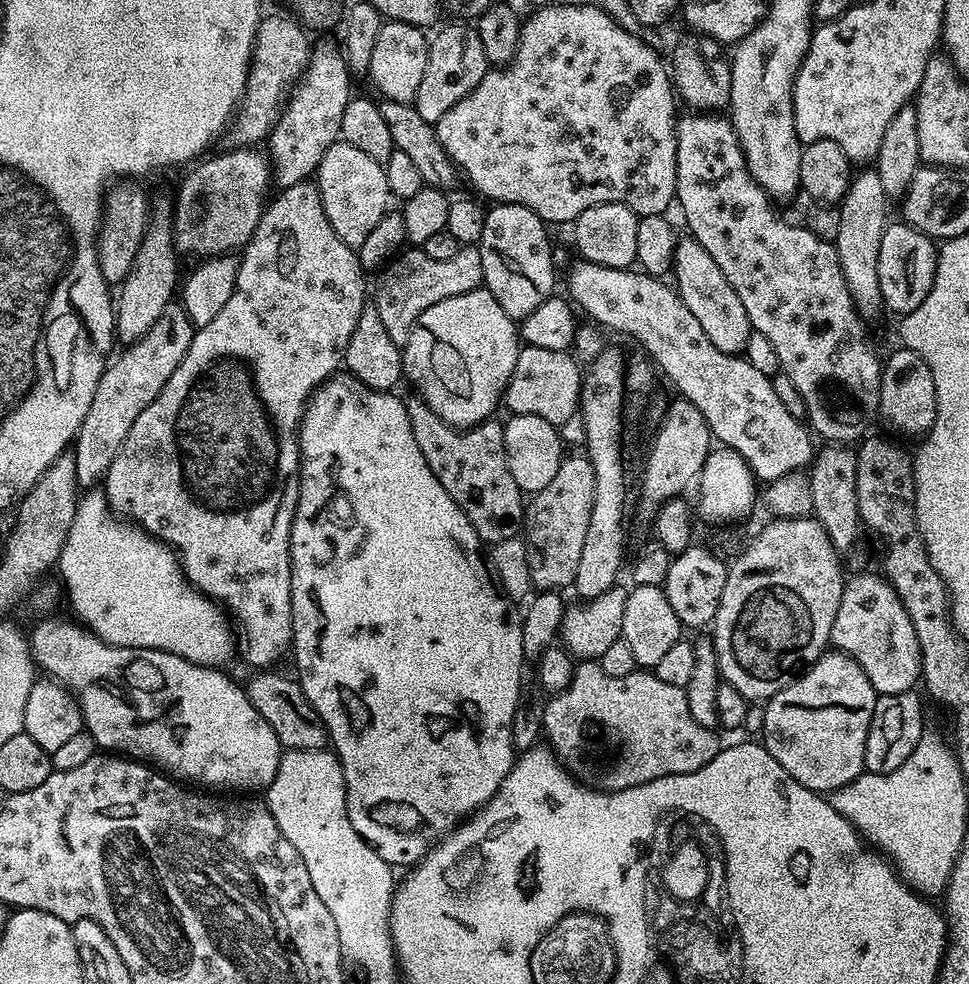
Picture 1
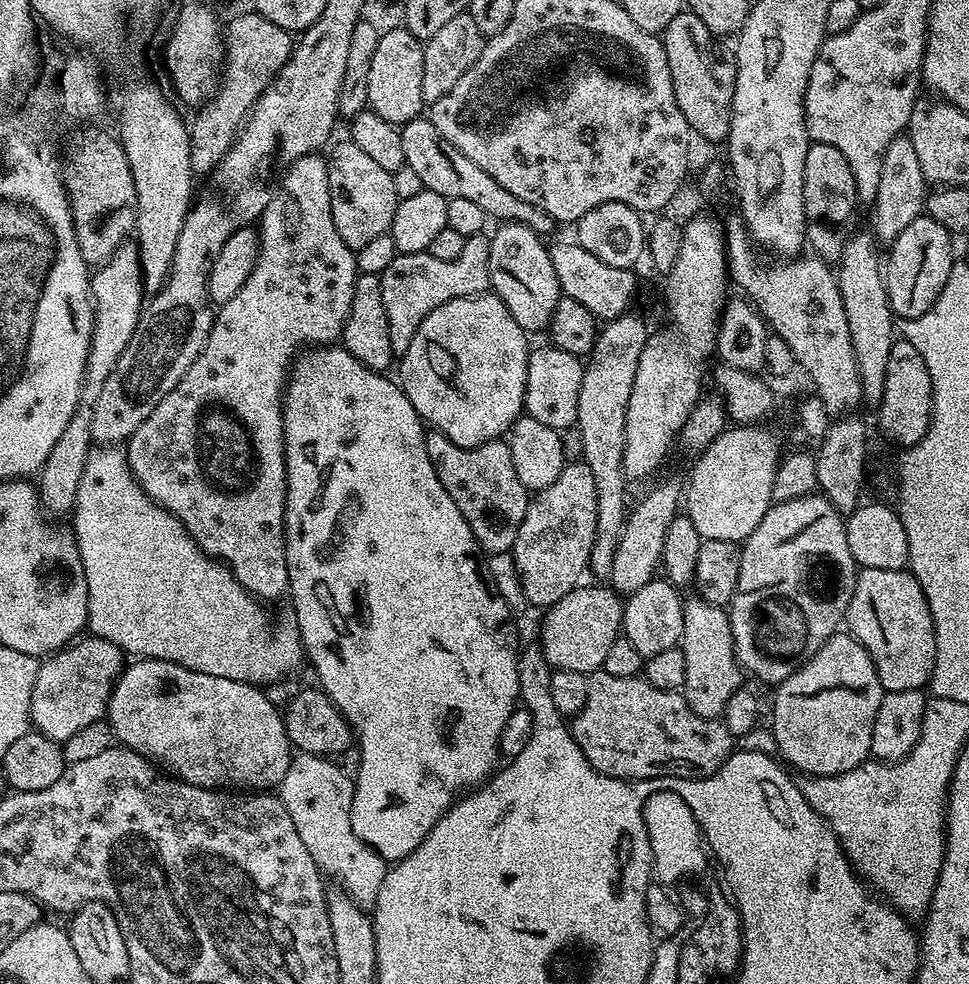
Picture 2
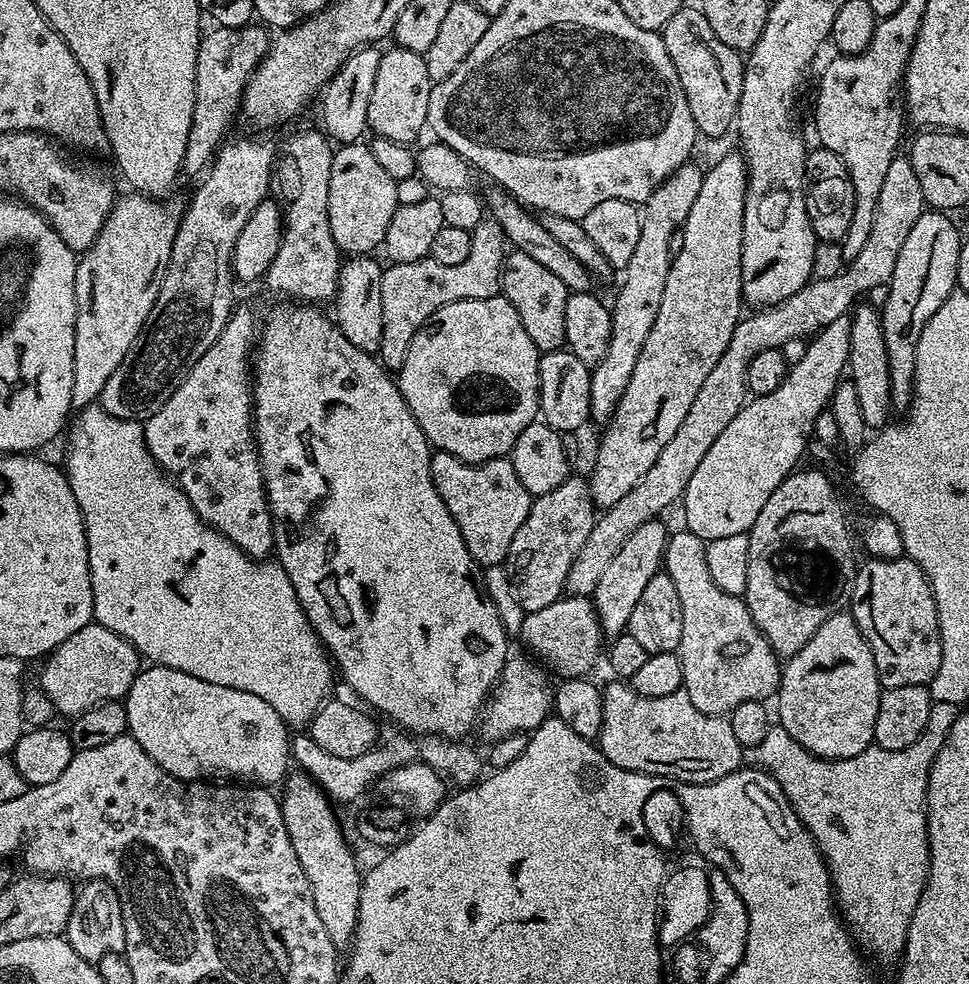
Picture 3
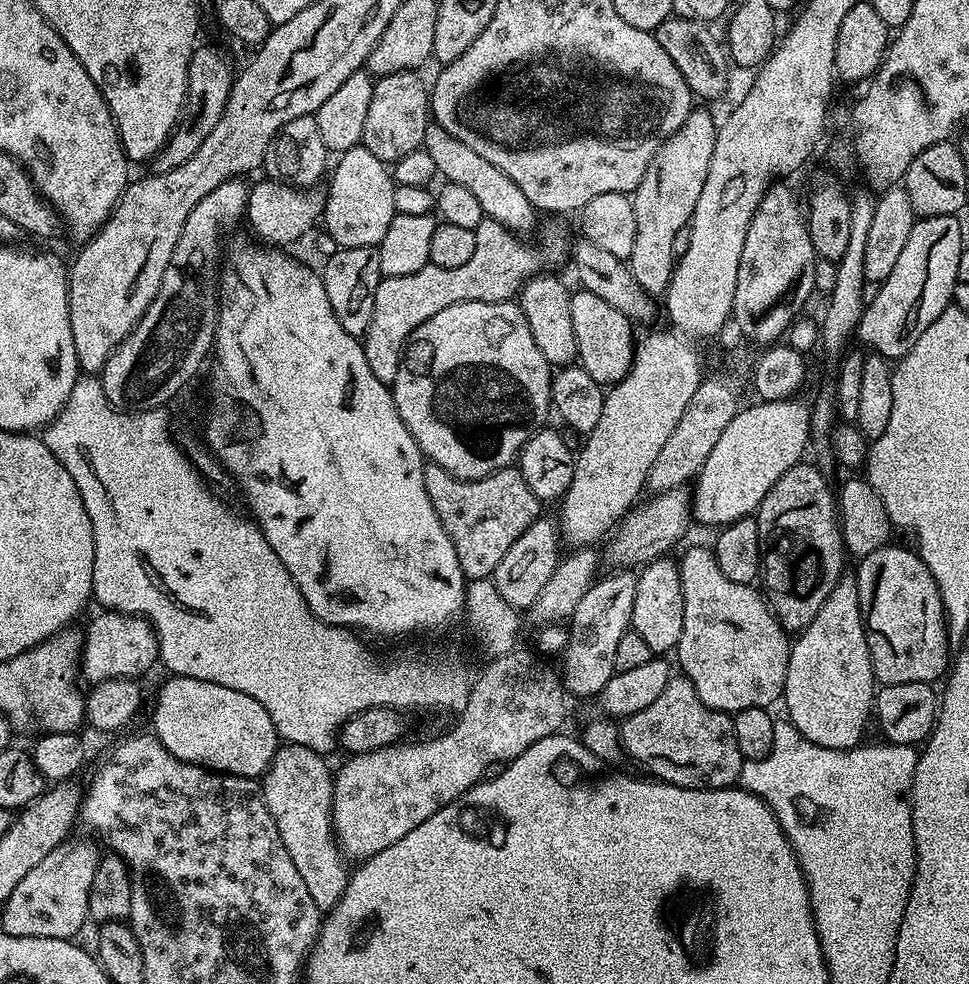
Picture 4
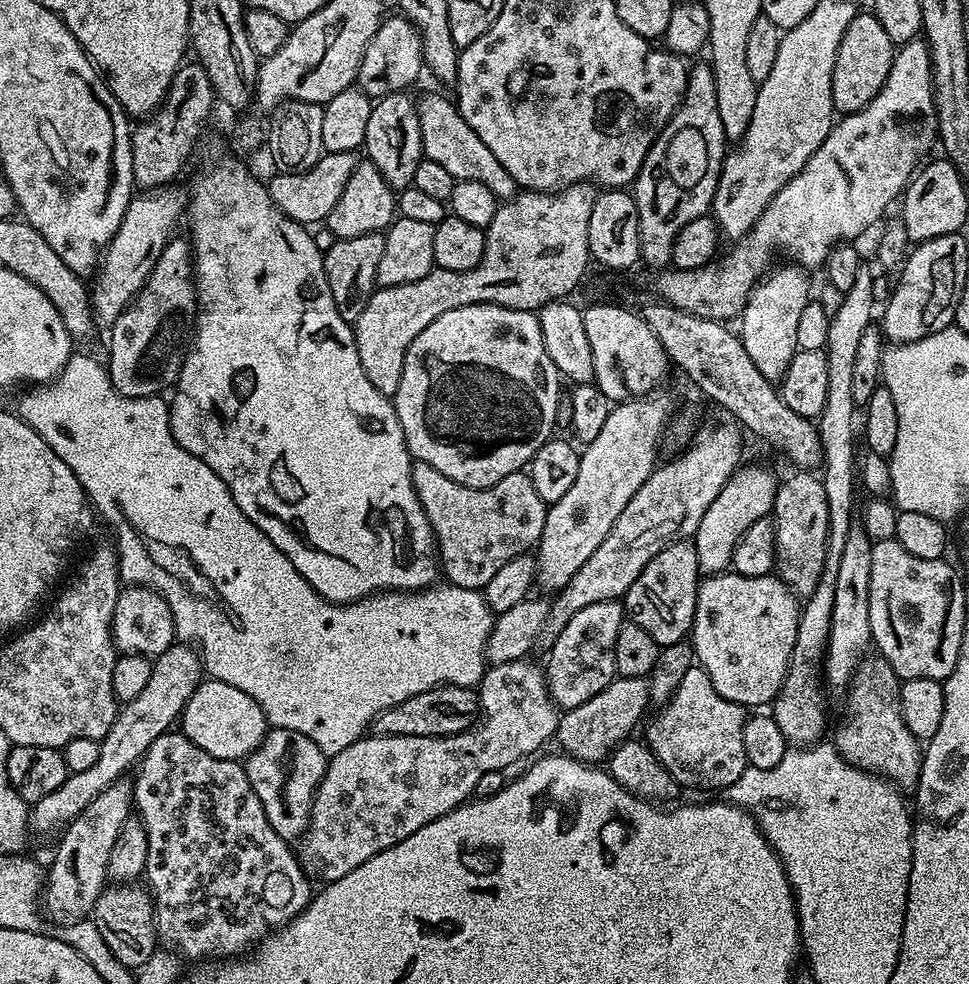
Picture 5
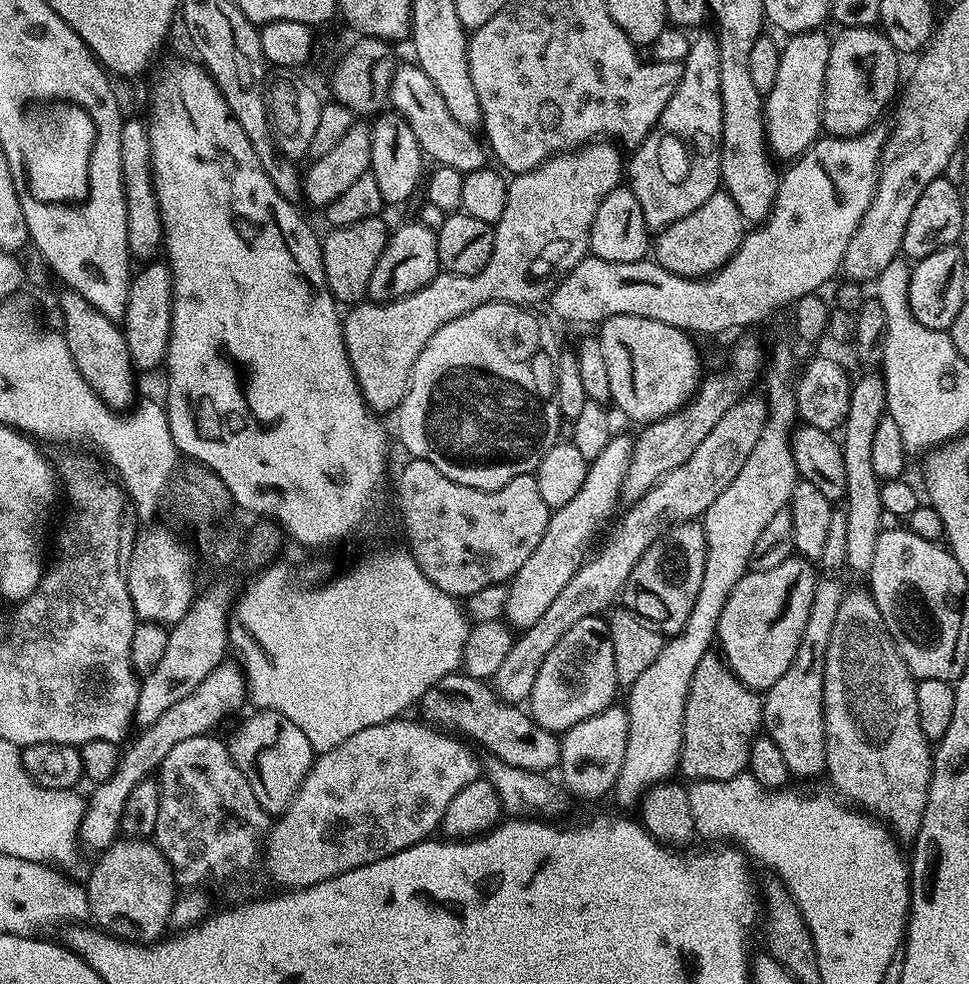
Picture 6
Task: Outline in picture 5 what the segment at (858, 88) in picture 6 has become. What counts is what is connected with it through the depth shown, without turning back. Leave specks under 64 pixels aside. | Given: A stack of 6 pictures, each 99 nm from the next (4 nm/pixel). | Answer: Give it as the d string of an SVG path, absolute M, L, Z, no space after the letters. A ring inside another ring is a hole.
M861 11L846 26L846 34L842 34L842 46L838 46L838 58L834 62L834 78L832 79L832 106L837 113L851 114L862 110L882 90L886 78L890 74L890 66L894 55L894 45L890 34L882 30L882 22L871 11Z

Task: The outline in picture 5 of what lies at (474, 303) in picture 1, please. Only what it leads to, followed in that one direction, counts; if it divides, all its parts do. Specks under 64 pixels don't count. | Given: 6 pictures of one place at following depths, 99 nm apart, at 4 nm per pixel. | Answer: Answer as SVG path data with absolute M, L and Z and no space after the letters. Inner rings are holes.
M467 304L454 310L446 310L406 350L406 358L402 366L402 378L398 382L398 390L394 397L396 413L400 419L400 425L404 431L404 437L408 443L408 451L421 464L434 466L434 470L442 470L446 478L458 482L467 488L489 488L491 484L498 483L506 474L514 474L525 466L531 465L532 456L548 440L553 439L552 428L557 427L556 411L562 399L560 393L562 377L554 366L550 354L546 354L546 342L542 338L540 329L540 317L536 312L523 312L513 308L504 308L501 304Z

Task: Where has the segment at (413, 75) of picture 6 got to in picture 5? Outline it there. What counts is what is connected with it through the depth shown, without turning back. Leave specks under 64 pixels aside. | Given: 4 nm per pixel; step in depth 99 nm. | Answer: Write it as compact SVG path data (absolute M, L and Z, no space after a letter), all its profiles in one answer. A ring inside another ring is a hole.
M436 92L419 97L416 113L420 119L422 146L427 159L438 162L438 166L444 167L456 181L469 180L490 186L490 190L494 190L494 194L501 201L507 202L517 195L518 185L514 178L510 178L506 166L502 166L502 162L498 162L498 158L490 154L490 146L486 146L486 142L482 142L482 138L478 138L478 134L470 130L470 126L466 126L460 109L449 97L447 100Z

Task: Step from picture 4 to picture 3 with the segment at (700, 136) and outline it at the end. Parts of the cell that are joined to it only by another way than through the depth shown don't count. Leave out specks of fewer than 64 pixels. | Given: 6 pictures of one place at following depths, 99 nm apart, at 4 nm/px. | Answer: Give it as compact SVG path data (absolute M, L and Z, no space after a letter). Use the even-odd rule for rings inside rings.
M689 162L674 170L674 174L670 174L670 178L662 181L658 190L654 190L654 194L650 194L650 198L642 205L638 242L630 262L622 270L624 288L617 290L616 301L611 301L610 304L612 325L606 354L602 354L600 361L591 369L591 419L597 420L600 426L607 425L612 419L614 410L630 382L630 374L634 374L634 366L638 366L638 354L642 354L642 346L646 346L646 338L650 338L654 318L658 318L658 306L662 306L662 290L666 290L666 274L670 274L674 239L683 229L686 218L690 214L690 206L694 206L698 198L698 190L702 190L703 181L702 168L699 168L695 162Z

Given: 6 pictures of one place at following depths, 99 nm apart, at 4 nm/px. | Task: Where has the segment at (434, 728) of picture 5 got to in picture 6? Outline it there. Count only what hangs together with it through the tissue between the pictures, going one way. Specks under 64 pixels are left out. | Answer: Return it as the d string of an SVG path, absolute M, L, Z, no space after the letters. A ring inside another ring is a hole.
M463 670L451 672L430 686L418 702L419 708L425 716L421 717L429 725L469 736L466 737L469 741L477 740L486 751L492 752L488 754L510 766L544 772L548 768L555 769L560 763L560 742L553 733L540 727L525 709L523 712L523 707L504 703L485 681L469 676Z

